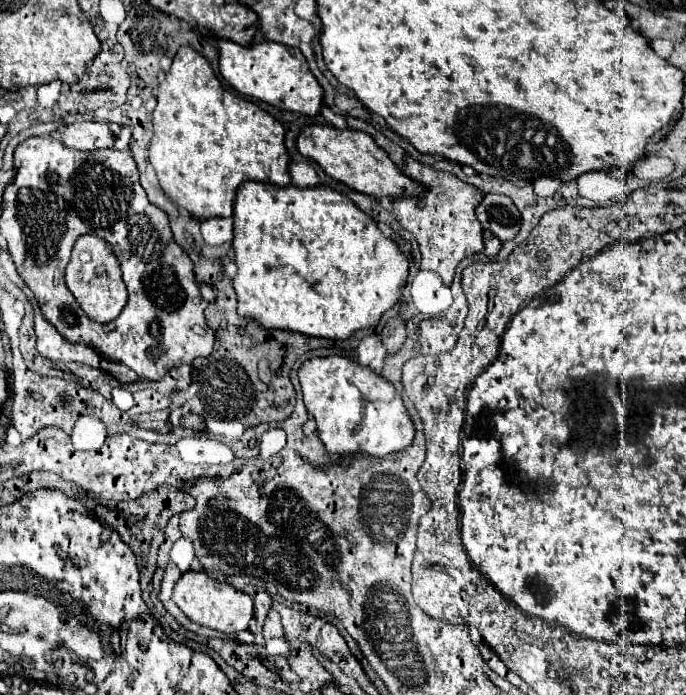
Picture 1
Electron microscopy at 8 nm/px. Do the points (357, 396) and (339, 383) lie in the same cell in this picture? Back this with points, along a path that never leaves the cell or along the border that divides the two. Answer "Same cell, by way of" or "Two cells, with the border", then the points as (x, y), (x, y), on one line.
Same cell, by way of (347, 390)

